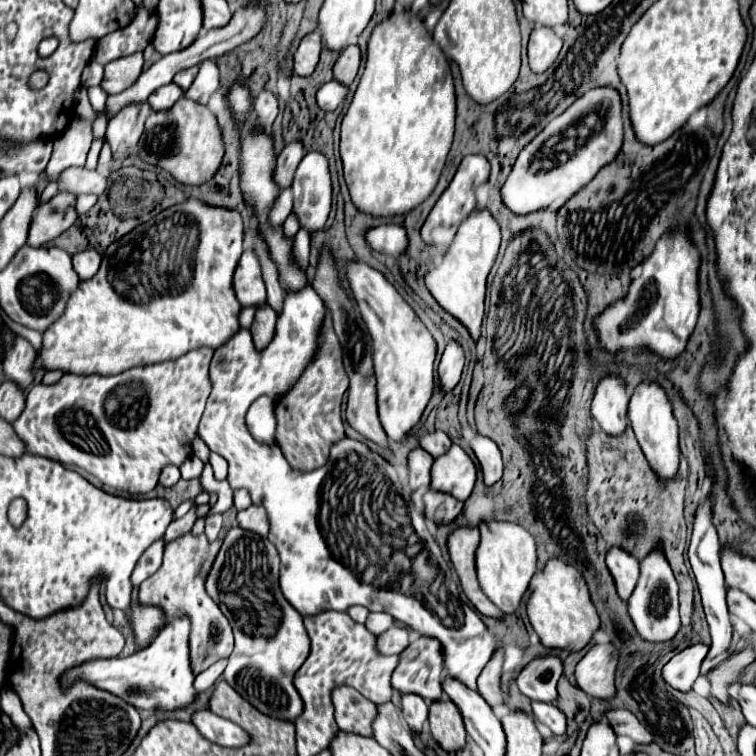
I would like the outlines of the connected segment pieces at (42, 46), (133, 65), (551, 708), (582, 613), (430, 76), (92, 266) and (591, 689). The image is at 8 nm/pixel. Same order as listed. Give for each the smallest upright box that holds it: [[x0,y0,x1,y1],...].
[[38,37,59,58],[101,52,143,94],[531,702,567,734],[527,558,599,652],[339,10,455,218],[73,250,101,280],[575,644,617,698]]

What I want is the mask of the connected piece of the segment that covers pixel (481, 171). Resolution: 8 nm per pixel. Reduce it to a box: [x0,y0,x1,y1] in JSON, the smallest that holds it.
[421,156,489,244]

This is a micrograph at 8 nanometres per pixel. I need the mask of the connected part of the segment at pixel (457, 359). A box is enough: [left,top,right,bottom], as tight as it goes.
[439,340,465,392]

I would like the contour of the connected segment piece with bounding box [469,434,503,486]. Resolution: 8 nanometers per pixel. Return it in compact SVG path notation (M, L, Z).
M477 434L469 442L469 446L471 446L471 450L475 452L475 456L477 456L479 464L481 464L481 470L483 470L483 476L485 476L485 484L487 486L495 484L495 480L501 478L501 472L503 472L501 452L499 452L497 444L491 438Z

